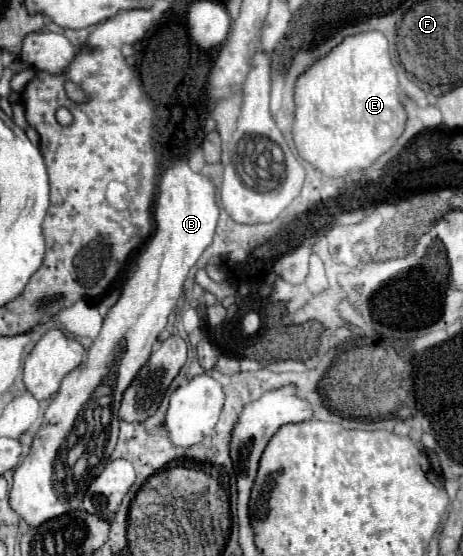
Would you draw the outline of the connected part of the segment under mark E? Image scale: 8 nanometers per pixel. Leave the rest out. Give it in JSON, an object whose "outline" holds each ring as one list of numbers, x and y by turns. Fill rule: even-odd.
{"outline":[[359,32,343,38,333,50,315,60,311,66,299,74,295,82,295,124,293,124,293,140,299,156,313,164,327,176,345,176,353,170,363,170,375,162,381,154,385,154,395,140,401,136,405,128,405,110,399,104,399,82,397,70,393,68,389,56,387,38,377,32]]}

